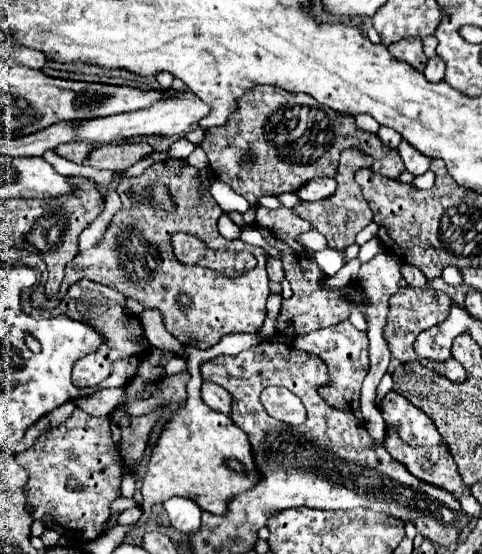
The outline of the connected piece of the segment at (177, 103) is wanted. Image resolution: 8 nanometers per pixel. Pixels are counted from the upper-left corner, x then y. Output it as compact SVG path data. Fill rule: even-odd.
M180 92L176 96L170 96L168 100L158 100L158 104L152 104L152 108L142 108L138 112L124 112L116 116L106 116L106 118L94 118L88 122L82 122L76 128L76 140L86 140L92 144L122 144L124 138L130 136L142 136L142 134L160 134L160 136L174 136L174 134L184 134L190 130L192 124L208 116L210 106L202 102L196 94L192 92Z

